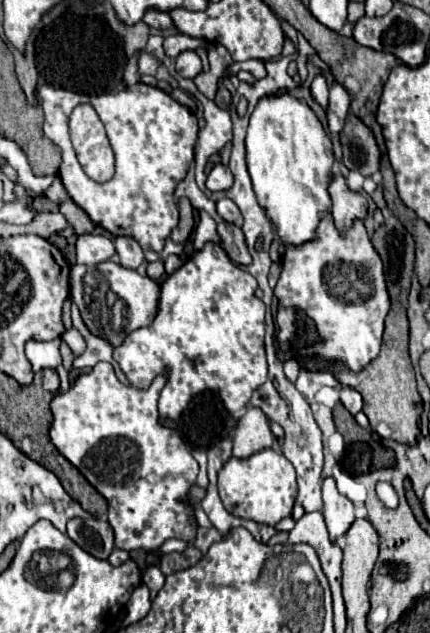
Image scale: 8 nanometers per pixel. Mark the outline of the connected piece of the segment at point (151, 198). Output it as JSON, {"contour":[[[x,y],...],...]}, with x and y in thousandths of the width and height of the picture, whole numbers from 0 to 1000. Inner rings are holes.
{"contour":[[[323,130],[295,142],[281,142],[272,148],[240,148],[240,152],[198,152],[198,148],[179,148],[179,145],[147,142],[147,139],[95,136],[86,145],[86,155],[91,155],[100,180],[105,180],[100,209],[123,227],[133,227],[142,234],[147,256],[137,265],[137,278],[147,284],[151,300],[170,313],[170,319],[179,325],[188,325],[221,354],[230,354],[263,373],[305,373],[328,385],[333,395],[374,398],[384,376],[398,370],[398,363],[416,351],[416,332],[412,332],[412,319],[402,313],[402,300],[430,281],[430,275],[449,256],[449,240],[453,240],[458,215],[463,215],[458,183],[444,174],[435,174],[430,167],[421,167],[412,158],[402,158],[393,148],[384,148],[379,142],[370,142],[360,136],[342,136],[333,130]],[[202,161],[221,171],[221,177],[240,190],[249,218],[258,221],[258,234],[267,240],[272,269],[267,269],[263,281],[249,288],[221,288],[193,272],[188,259],[174,246],[174,237],[165,231],[165,221],[160,221],[160,202],[156,202],[160,183],[174,167],[202,164]]]}

